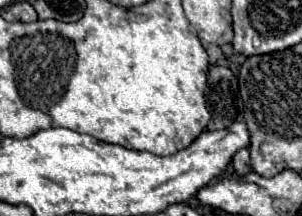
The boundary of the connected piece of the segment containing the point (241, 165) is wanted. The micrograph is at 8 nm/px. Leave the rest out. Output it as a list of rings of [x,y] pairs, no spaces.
[[[241,149],[235,153],[233,157],[233,167],[235,167],[235,173],[239,177],[245,177],[249,171],[251,171],[251,161],[249,161],[249,149]]]

